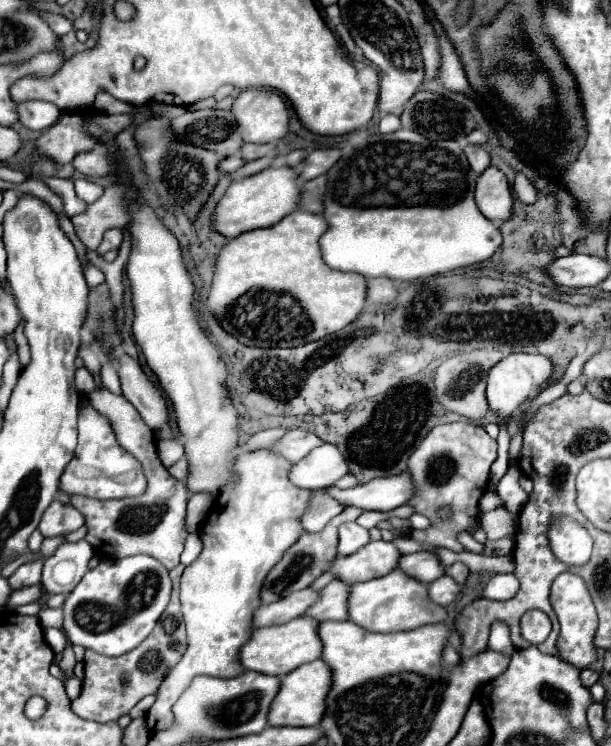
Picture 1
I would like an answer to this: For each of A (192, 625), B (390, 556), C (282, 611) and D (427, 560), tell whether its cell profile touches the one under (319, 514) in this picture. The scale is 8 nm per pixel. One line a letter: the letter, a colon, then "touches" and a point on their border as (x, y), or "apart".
A: touches (305, 512)
B: apart
C: apart
D: apart

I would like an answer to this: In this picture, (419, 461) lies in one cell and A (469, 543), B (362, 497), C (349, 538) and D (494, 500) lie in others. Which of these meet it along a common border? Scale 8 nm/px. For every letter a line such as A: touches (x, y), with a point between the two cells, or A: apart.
A: touches (458, 540)
B: touches (413, 485)
C: apart
D: touches (480, 499)

